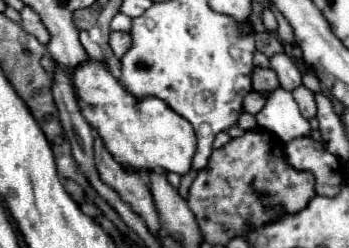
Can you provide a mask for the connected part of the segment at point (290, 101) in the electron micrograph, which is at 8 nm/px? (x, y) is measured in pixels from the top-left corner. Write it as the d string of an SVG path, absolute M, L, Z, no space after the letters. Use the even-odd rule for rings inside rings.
M281 87L269 93L265 107L255 115L255 119L261 127L275 133L283 143L305 137L311 131L309 121L299 113L293 95Z

